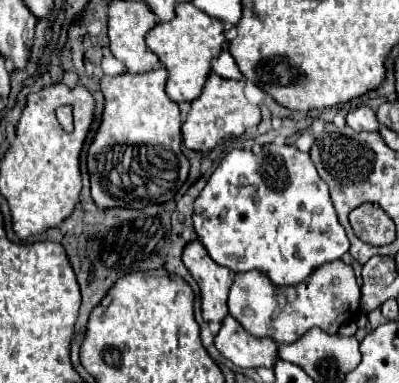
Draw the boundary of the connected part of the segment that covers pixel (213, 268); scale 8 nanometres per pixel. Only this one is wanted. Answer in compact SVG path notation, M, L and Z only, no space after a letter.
M200 241L186 245L182 261L200 285L204 321L220 323L228 315L226 299L230 293L230 283L234 281L232 271L214 263Z

